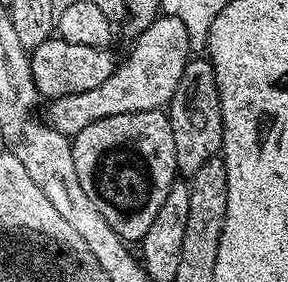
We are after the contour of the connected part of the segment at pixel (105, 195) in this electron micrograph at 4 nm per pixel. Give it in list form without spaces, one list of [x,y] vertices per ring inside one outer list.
[[[165,110],[144,113],[116,113],[116,117],[104,117],[84,125],[72,139],[72,158],[81,188],[87,193],[86,202],[112,227],[120,239],[140,241],[148,233],[160,205],[168,198],[168,189],[179,178],[176,165],[176,141],[172,138],[170,116]]]

